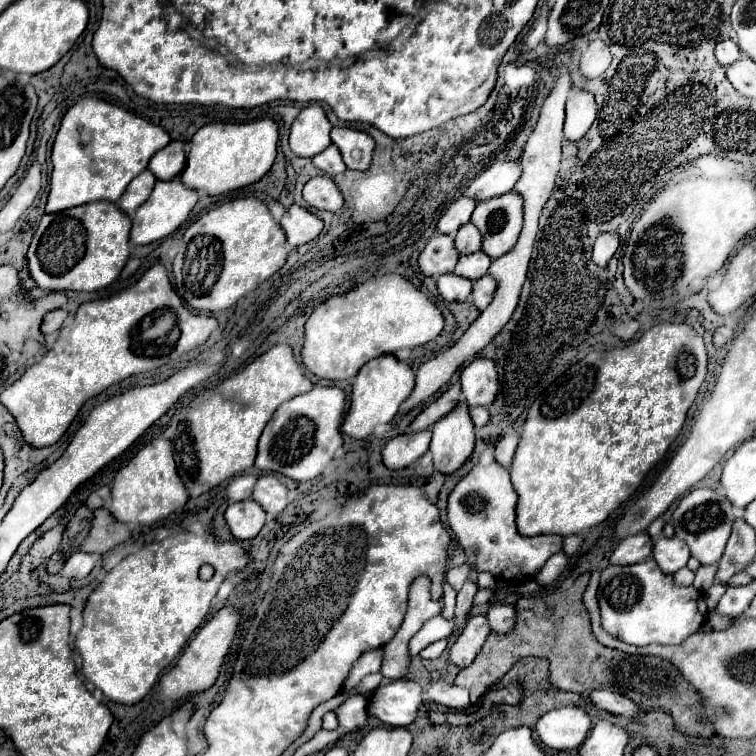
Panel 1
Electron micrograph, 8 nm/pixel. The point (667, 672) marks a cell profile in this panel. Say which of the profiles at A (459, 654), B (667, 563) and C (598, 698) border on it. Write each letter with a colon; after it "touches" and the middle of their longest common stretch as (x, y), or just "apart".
A: touches (479, 651)
B: apart
C: touches (618, 693)

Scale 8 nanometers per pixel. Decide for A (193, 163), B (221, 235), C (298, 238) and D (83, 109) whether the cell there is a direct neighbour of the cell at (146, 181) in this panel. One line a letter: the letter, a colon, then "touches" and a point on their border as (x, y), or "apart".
A: apart
B: apart
C: apart
D: touches (130, 182)

